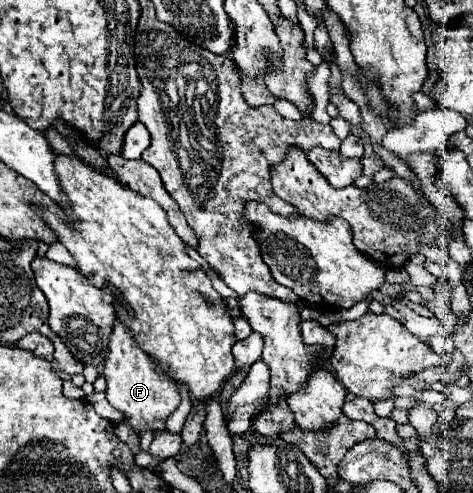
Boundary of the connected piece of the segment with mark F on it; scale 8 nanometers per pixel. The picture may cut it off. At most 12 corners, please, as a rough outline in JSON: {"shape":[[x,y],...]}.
{"shape":[[117,320],[103,376],[135,434],[165,432],[181,396]]}

